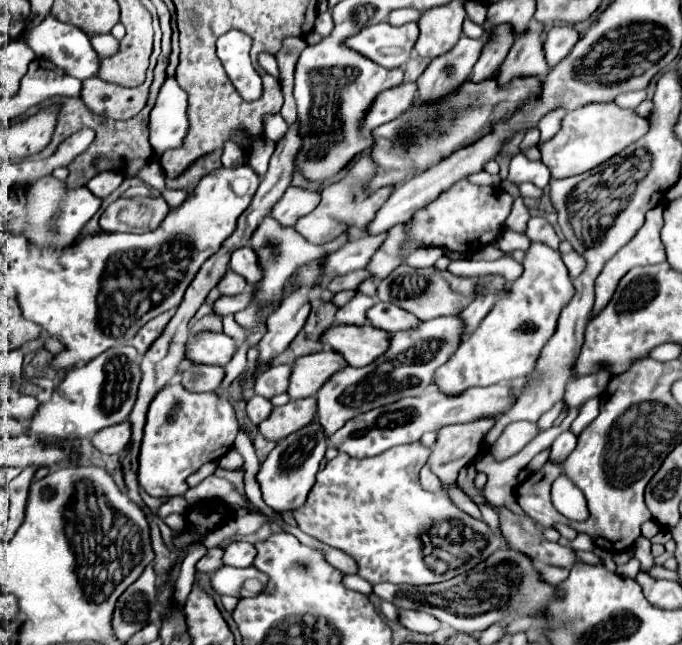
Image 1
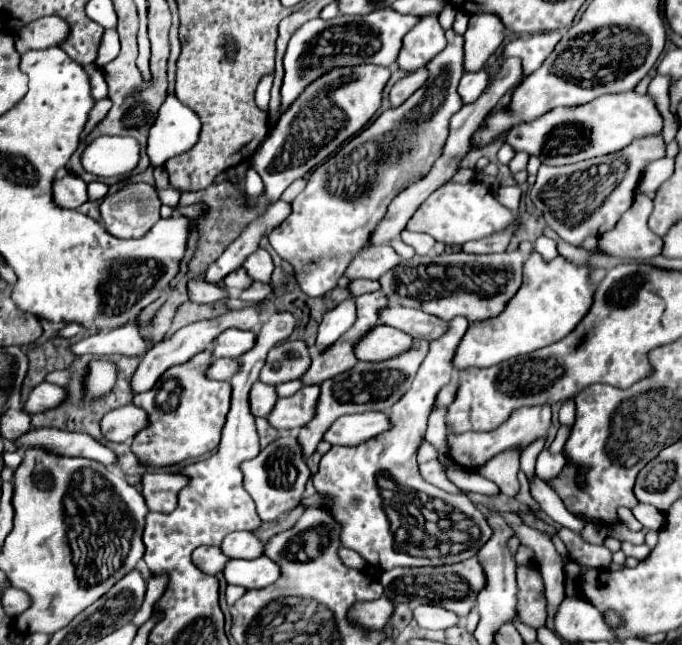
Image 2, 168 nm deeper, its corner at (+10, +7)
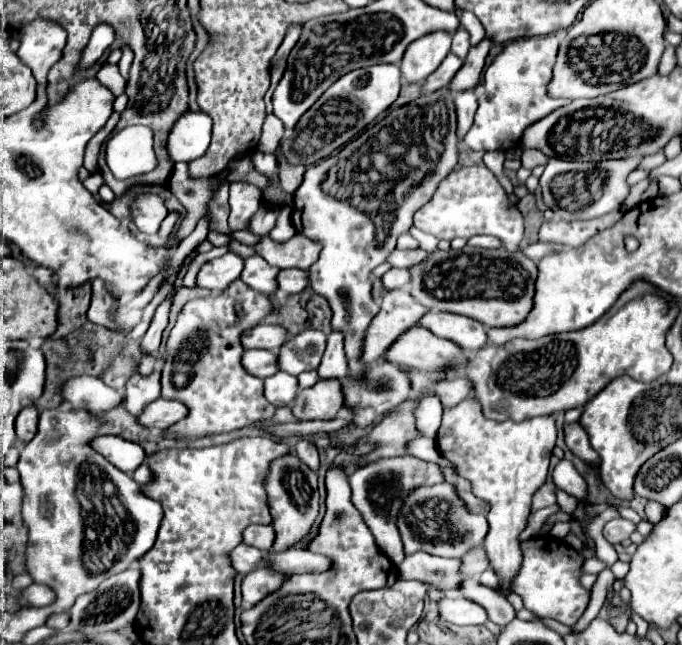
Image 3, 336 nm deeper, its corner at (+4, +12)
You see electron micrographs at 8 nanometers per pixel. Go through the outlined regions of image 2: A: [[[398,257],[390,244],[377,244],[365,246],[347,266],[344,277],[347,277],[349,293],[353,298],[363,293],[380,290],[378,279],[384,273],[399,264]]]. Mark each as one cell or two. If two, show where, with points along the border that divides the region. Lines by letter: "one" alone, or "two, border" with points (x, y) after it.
A: two, border (350, 280), (355, 278), (377, 280)

